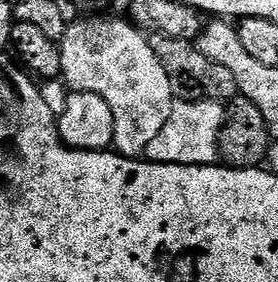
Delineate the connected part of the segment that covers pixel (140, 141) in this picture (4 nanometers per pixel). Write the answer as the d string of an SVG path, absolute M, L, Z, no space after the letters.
M78 17L75 23L73 20L67 26L64 37L60 40L61 78L70 91L96 93L104 97L108 109L112 109L113 150L126 159L136 159L145 156L148 144L160 134L160 129L164 129L168 113L172 113L174 108L176 96L172 89L172 81L168 81L168 73L164 73L164 65L160 65L160 57L156 57L149 38L139 31L129 18L102 18L106 17Z

